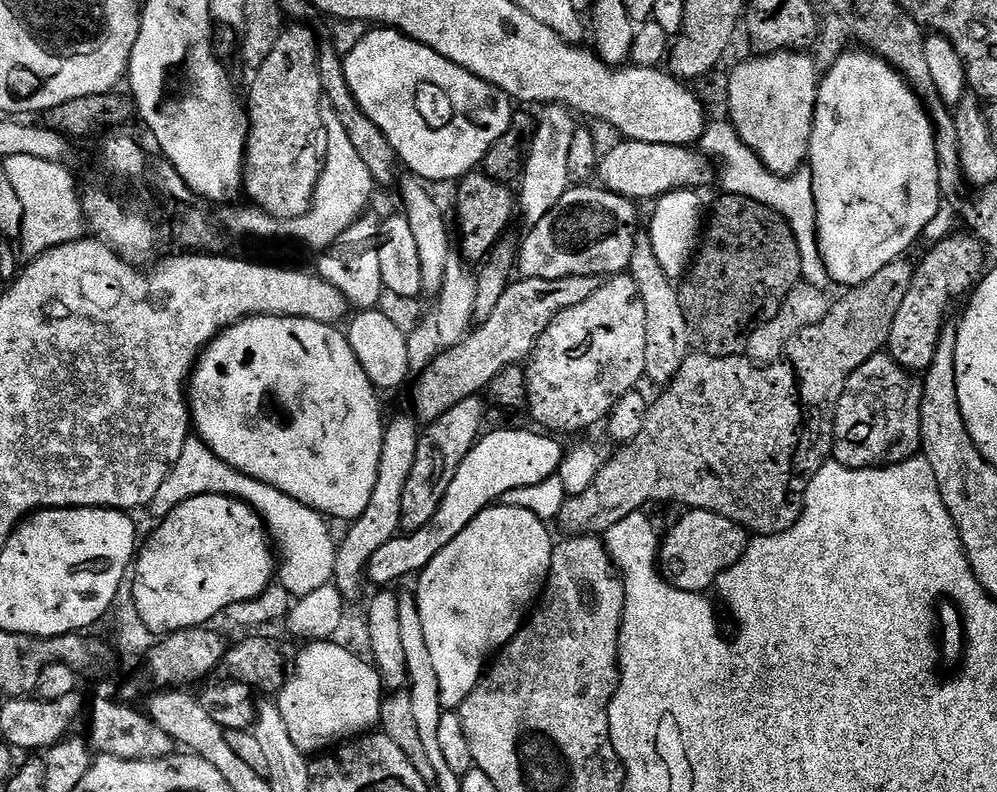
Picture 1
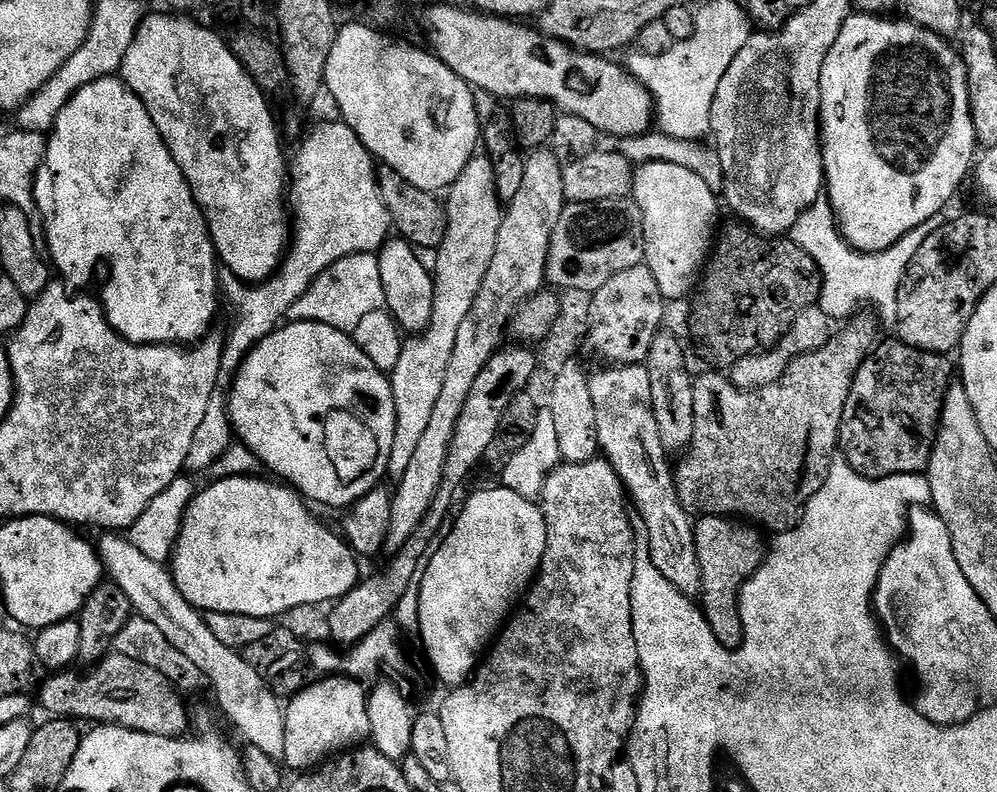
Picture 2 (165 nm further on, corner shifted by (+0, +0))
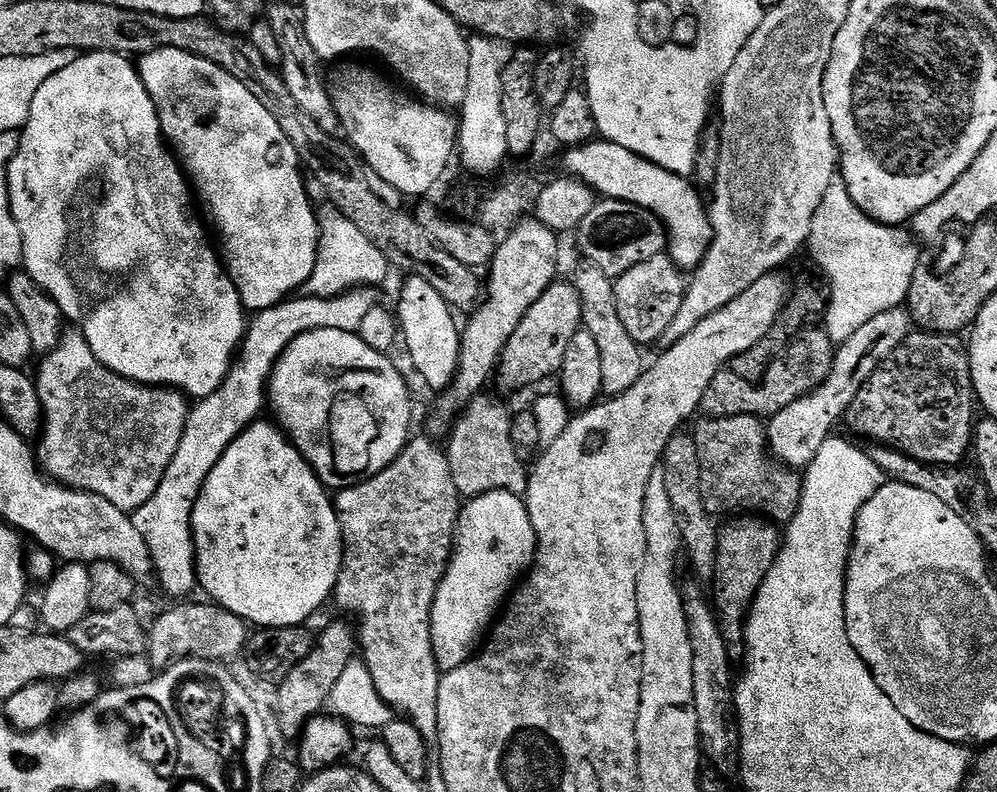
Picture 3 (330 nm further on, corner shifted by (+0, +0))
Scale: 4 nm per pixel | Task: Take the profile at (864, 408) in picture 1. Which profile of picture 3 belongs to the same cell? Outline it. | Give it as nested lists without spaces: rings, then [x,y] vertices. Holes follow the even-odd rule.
[[[913,331],[858,390],[846,424],[873,445],[893,448],[923,464],[960,466],[974,448],[978,401],[968,345],[956,334]]]

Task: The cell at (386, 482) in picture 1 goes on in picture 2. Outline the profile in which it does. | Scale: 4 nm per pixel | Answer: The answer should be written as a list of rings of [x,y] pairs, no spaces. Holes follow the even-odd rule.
[[[484,154],[472,157],[466,170],[462,170],[447,189],[447,196],[446,234],[434,252],[434,314],[430,316],[427,332],[405,339],[402,358],[398,358],[398,366],[390,373],[396,403],[394,446],[388,463],[388,476],[392,478],[404,477],[430,423],[430,413],[442,394],[442,382],[446,382],[458,326],[462,326],[466,314],[470,314],[470,306],[474,306],[474,298],[478,298],[478,290],[482,290],[482,278],[486,278],[486,270],[490,270],[490,262],[494,262],[498,230],[506,211],[494,182],[494,166]]]

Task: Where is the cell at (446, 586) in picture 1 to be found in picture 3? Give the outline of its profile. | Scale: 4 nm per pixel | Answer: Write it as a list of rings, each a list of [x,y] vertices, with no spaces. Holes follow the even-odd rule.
[[[504,491],[484,493],[469,499],[463,505],[460,522],[456,527],[456,542],[452,545],[452,557],[448,559],[448,569],[444,571],[444,577],[438,586],[432,607],[434,658],[438,662],[441,673],[462,666],[467,660],[477,655],[498,613],[505,607],[518,581],[531,569],[535,558],[534,526],[530,522],[527,503],[519,495]]]

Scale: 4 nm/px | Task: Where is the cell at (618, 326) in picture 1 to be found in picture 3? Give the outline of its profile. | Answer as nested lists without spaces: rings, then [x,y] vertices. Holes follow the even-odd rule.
[[[671,255],[655,256],[647,262],[638,262],[638,266],[615,277],[614,283],[618,318],[622,318],[622,326],[626,326],[630,338],[634,338],[634,342],[641,346],[659,341],[670,322],[674,322],[678,310],[682,310],[686,287],[686,276],[682,269],[672,261]]]

